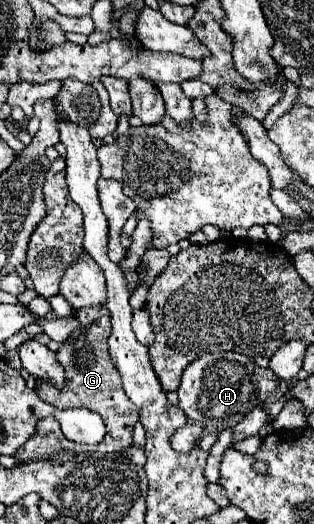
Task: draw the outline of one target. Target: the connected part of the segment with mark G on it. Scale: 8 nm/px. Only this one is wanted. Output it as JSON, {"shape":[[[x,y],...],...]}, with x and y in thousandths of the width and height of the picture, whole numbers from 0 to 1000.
{"shape":[[[338,580],[287,584],[274,592],[248,592],[242,607],[255,611],[255,626],[248,626],[242,641],[223,641],[178,672],[185,691],[210,706],[210,737],[197,737],[197,744],[185,744],[178,737],[134,729],[115,740],[115,752],[121,752],[121,760],[134,760],[140,767],[153,767],[178,779],[312,782],[312,790],[331,798],[338,817],[344,817],[331,844],[318,844],[318,859],[325,863],[350,859],[350,855],[376,855],[376,863],[401,859],[420,847],[420,821],[427,821],[427,809],[439,805],[439,779],[414,767],[414,760],[401,760],[401,748],[389,744],[382,714],[363,702],[350,676],[344,676],[350,595],[338,592]]]}

